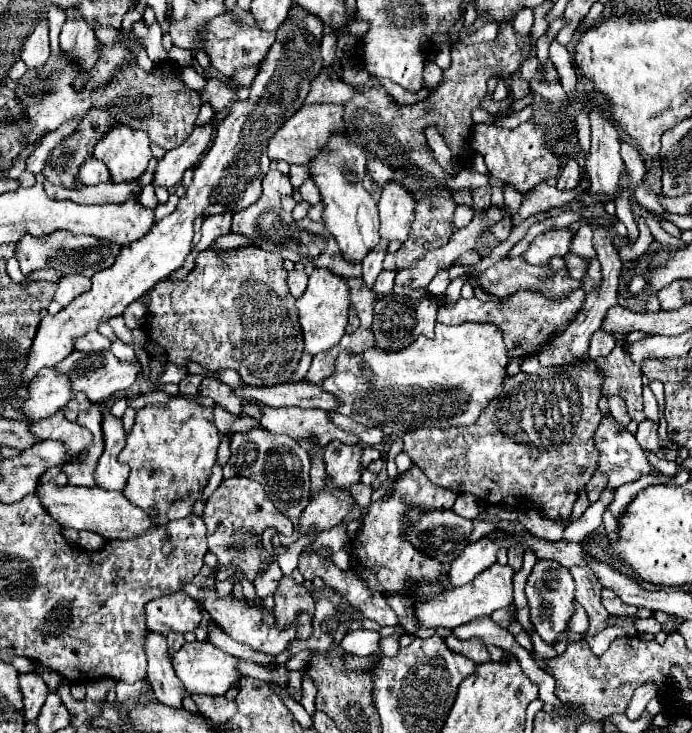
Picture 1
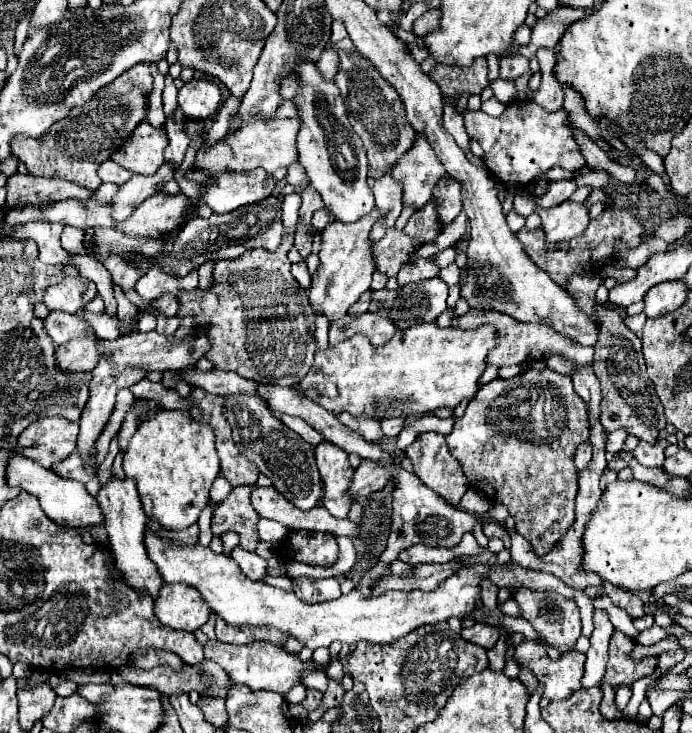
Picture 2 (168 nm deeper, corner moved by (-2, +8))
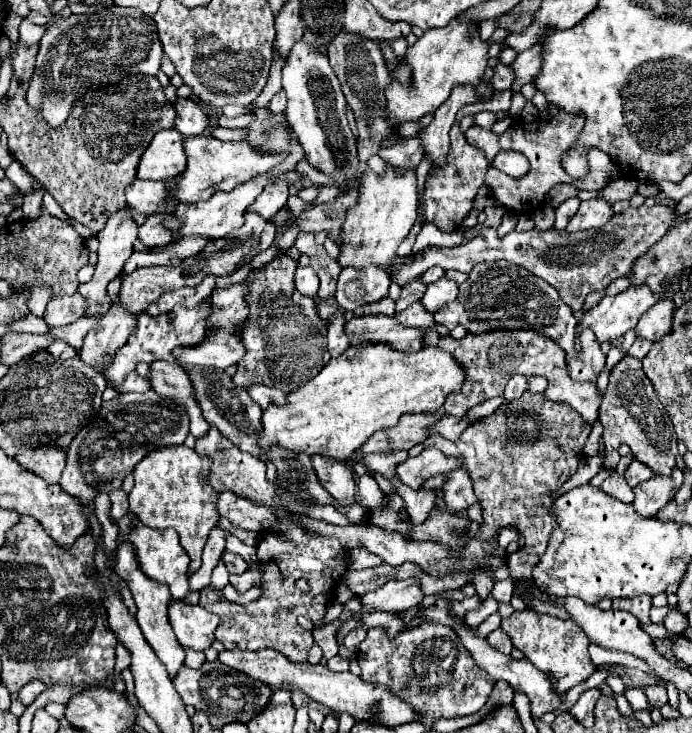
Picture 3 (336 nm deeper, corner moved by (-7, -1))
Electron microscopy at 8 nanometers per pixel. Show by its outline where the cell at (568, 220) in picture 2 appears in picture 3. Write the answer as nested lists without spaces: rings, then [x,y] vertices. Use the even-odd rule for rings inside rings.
[[[593,198],[587,202],[581,202],[579,212],[569,220],[567,232],[577,230],[589,230],[589,228],[601,228],[605,226],[613,216],[613,204],[605,198]]]

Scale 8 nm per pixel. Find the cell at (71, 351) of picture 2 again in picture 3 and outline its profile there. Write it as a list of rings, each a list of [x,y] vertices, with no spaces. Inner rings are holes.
[[[115,300],[111,310],[87,332],[83,346],[79,350],[79,358],[87,366],[103,362],[105,354],[117,352],[119,348],[125,346],[135,326],[137,316],[131,314],[129,310],[123,310],[123,306],[119,306],[119,300]]]

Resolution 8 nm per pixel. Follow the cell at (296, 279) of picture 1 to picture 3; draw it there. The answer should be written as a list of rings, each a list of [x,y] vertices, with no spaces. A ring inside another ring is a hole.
[[[299,266],[295,272],[295,286],[301,294],[313,298],[319,290],[319,276],[315,274],[315,270],[311,266],[307,266],[307,268]]]

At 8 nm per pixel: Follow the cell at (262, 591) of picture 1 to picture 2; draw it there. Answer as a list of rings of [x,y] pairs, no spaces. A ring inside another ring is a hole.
[[[236,547],[232,551],[232,559],[240,565],[240,569],[244,571],[244,575],[248,575],[252,581],[264,581],[266,577],[266,559],[258,557],[256,553],[250,553],[250,551],[244,551],[242,547]]]

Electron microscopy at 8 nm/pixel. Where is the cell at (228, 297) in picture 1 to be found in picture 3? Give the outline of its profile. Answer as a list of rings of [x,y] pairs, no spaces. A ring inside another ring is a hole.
[[[279,256],[251,274],[247,294],[251,312],[241,332],[247,354],[237,362],[239,370],[233,376],[237,386],[249,388],[253,384],[265,384],[291,392],[315,378],[331,358],[327,352],[327,326],[317,316],[313,298],[295,290],[295,268],[293,258]]]

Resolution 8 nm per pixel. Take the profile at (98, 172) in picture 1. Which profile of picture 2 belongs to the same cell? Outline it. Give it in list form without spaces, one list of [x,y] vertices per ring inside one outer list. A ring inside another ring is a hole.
[[[106,159],[106,161],[102,161],[102,165],[98,167],[98,177],[100,177],[104,183],[110,181],[110,183],[122,185],[122,183],[126,183],[126,181],[132,177],[132,173],[130,173],[128,169],[122,169],[122,165],[114,163],[112,159]]]

